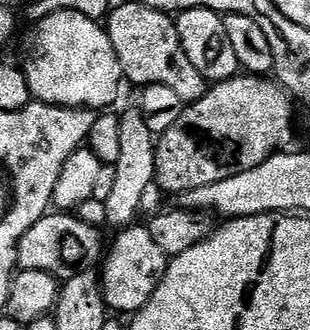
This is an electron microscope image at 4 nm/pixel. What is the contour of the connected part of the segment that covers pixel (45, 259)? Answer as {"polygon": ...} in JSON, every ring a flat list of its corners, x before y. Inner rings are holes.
{"polygon":[[49,212,22,236,20,246,16,250,19,269,46,272,58,280,67,280,92,270,95,262,101,261,106,250,106,242,104,246,100,233,97,227,86,224,75,213]]}

